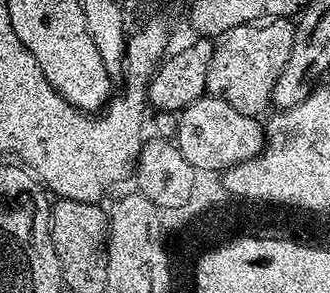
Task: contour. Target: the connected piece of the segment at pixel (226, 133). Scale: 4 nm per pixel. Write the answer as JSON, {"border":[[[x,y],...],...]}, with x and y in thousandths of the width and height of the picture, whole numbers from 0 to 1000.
{"border":[[[630,321],[609,328],[542,386],[536,413],[542,444],[530,468],[533,498],[567,553],[612,590],[658,594],[724,553],[770,546],[803,502],[794,413],[773,396],[724,389],[724,375],[688,362],[676,334]]]}

